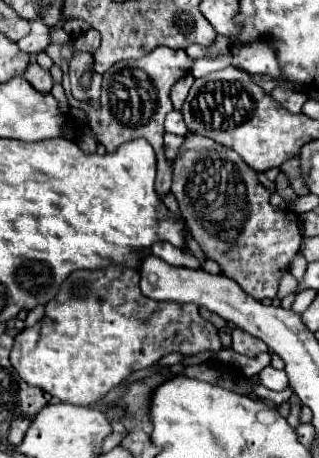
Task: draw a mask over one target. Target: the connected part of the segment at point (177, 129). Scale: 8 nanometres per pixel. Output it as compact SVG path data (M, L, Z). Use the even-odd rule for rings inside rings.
M181 111L167 113L167 117L165 117L165 131L173 133L173 135L185 135L187 133L187 127L185 127Z

